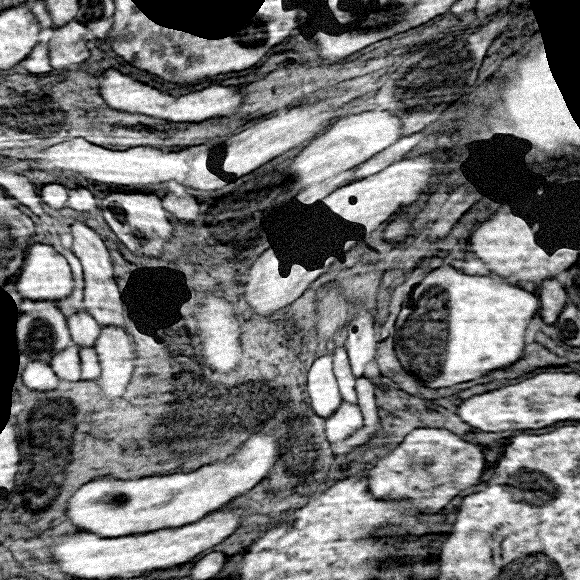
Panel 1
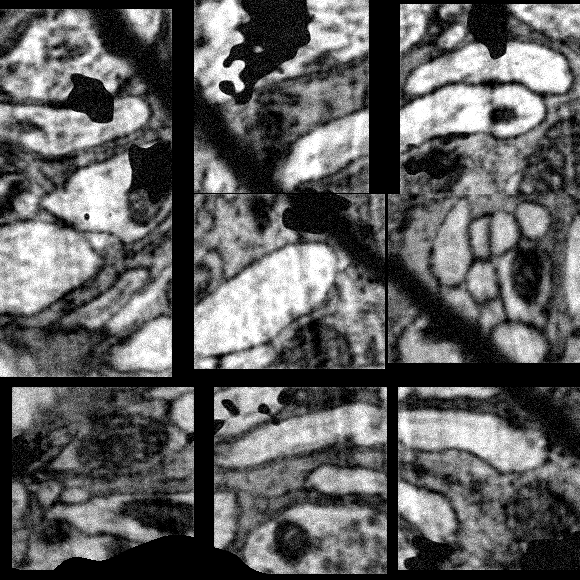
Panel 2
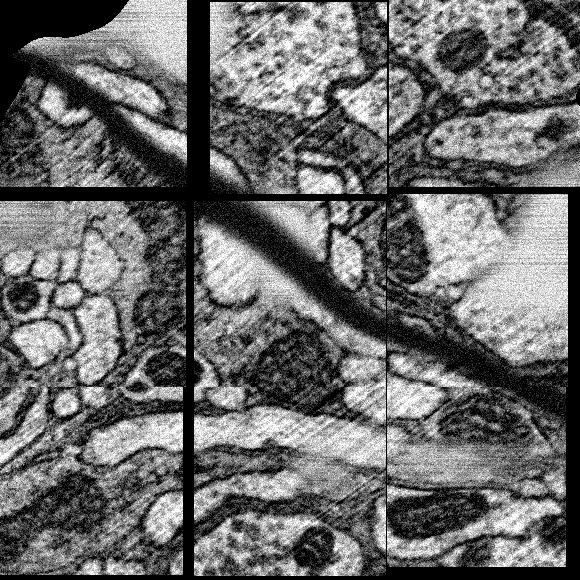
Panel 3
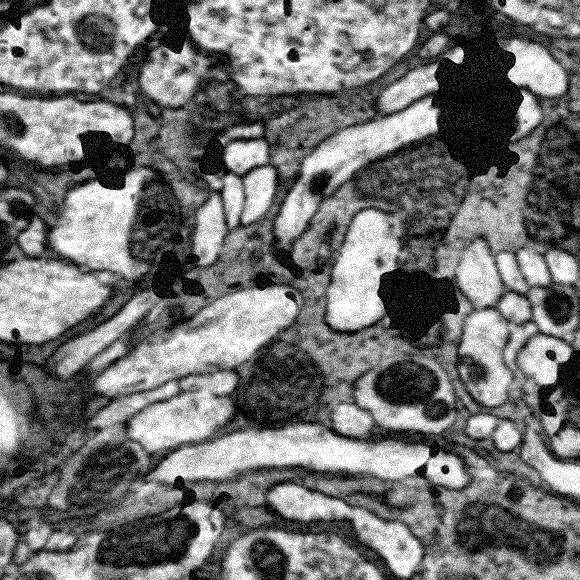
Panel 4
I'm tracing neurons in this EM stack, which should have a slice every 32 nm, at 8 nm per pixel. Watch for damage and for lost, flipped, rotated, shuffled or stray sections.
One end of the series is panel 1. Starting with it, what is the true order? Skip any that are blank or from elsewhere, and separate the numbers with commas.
1, 2, 3, 4

